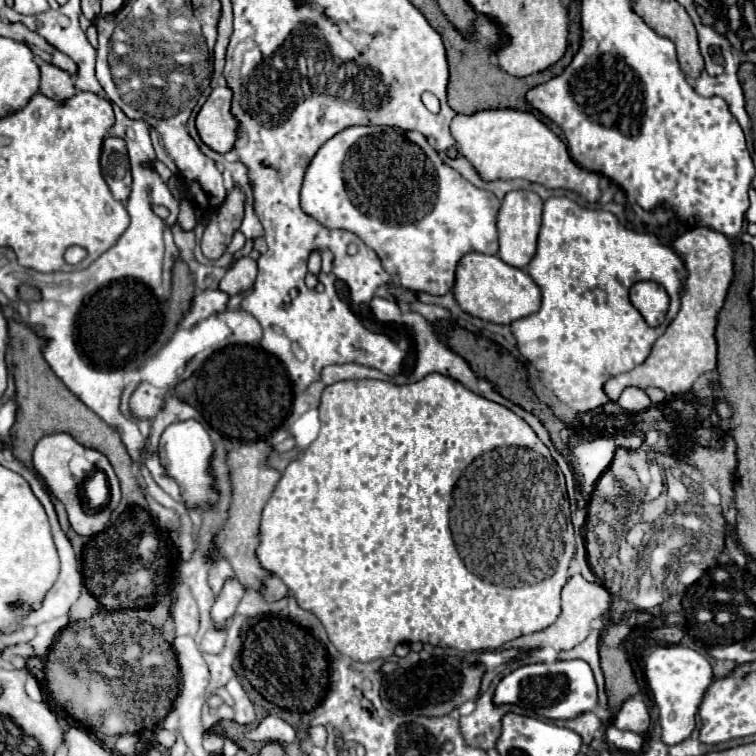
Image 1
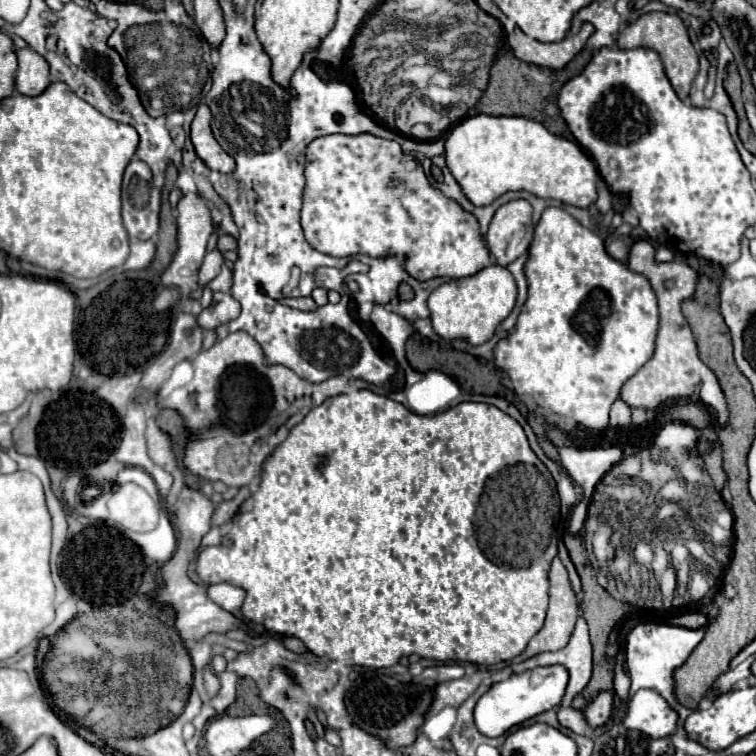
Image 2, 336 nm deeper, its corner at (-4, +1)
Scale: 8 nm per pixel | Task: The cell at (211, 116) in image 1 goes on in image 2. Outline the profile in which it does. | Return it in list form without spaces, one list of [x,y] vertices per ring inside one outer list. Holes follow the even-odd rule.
[[[203,103],[199,105],[195,119],[191,123],[191,143],[195,147],[197,157],[211,169],[211,171],[219,171],[219,173],[233,173],[235,171],[235,163],[233,157],[227,155],[219,143],[213,139],[211,127],[211,111],[209,107]]]

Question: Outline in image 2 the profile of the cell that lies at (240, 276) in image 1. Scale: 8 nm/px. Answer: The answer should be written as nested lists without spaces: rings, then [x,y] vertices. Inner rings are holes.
[[[215,293],[209,309],[201,311],[197,323],[201,329],[217,329],[233,319],[237,319],[241,307],[229,293]]]

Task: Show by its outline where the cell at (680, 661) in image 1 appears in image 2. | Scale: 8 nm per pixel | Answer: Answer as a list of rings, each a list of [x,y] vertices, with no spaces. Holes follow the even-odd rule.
[[[641,689],[631,697],[623,725],[659,739],[675,731],[677,713],[669,711],[669,705],[661,699],[661,695],[657,695],[657,691]]]

